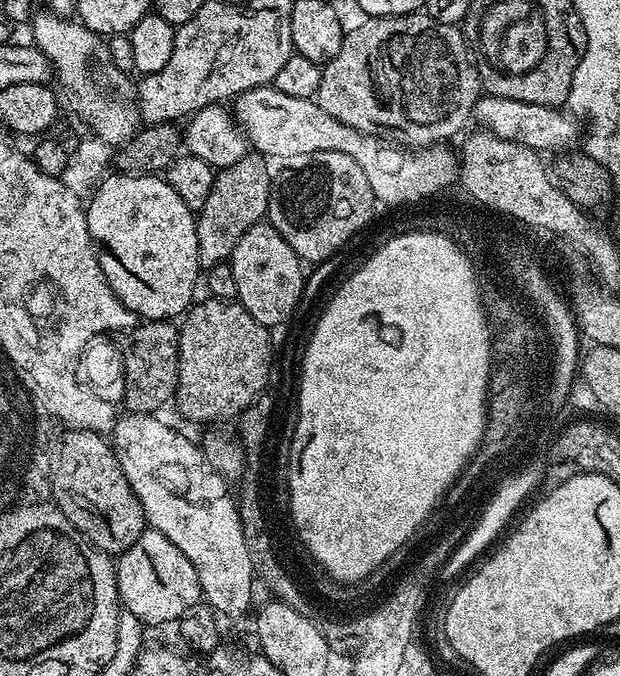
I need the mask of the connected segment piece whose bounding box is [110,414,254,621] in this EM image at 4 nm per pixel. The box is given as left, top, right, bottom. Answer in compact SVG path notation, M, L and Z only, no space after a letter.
M124 414L119 417L110 436L118 462L141 503L147 523L155 531L166 534L166 538L170 538L170 542L174 542L174 546L178 546L178 550L190 558L190 566L194 566L198 574L203 603L225 621L240 620L254 608L251 600L254 569L248 536L237 524L229 485L220 473L209 466L204 456L205 450L195 439L187 440L182 433L175 432L170 425L156 419L160 418L152 414Z

